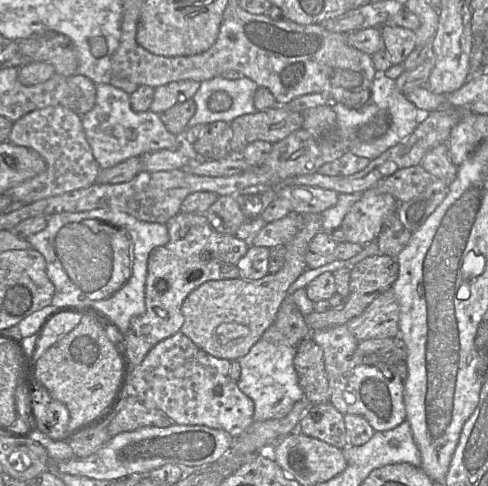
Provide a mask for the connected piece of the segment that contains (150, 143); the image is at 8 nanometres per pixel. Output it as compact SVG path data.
M96 85L96 103L81 117L86 139L101 169L107 169L135 156L143 156L158 150L179 149L178 136L170 133L159 115L151 110L135 112L130 106L129 95L110 85Z

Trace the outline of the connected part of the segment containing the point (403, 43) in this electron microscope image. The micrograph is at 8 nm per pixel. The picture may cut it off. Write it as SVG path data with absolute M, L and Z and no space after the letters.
M384 24L380 29L392 65L403 63L416 47L415 32L391 24Z

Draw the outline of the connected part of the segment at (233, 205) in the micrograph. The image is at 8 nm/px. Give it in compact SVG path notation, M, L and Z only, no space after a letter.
M235 195L219 196L204 215L212 229L227 235L234 235L246 221Z

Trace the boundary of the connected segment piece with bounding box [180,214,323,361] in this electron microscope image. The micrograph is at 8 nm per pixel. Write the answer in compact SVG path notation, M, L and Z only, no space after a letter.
M322 214L303 215L303 225L293 239L286 244L287 259L284 266L275 274L267 274L261 279L243 278L211 280L194 289L182 304L184 323L181 332L200 349L218 359L235 361L245 356L260 340L263 333L274 322L277 311L288 295L290 285L306 270L306 252L312 238L322 230Z

